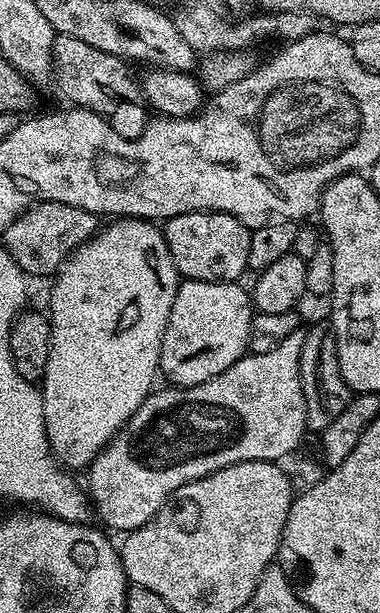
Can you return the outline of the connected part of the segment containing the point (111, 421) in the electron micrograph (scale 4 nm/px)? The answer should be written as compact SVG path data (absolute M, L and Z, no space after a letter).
M120 217L109 227L101 226L92 238L86 240L81 247L69 255L68 260L60 266L54 278L51 280L52 292L48 295L48 307L46 314L48 322L52 325L52 336L50 337L50 357L46 361L46 373L40 387L42 397L42 413L44 414L44 431L52 446L52 453L60 460L65 468L80 467L87 469L98 457L98 453L116 434L123 429L128 418L140 408L145 399L153 390L156 375L160 371L160 346L162 337L166 333L166 321L170 321L170 309L174 305L176 289L180 286L181 276L176 274L176 266L170 257L170 249L164 240L163 230L155 222L146 219L134 219L131 217Z

